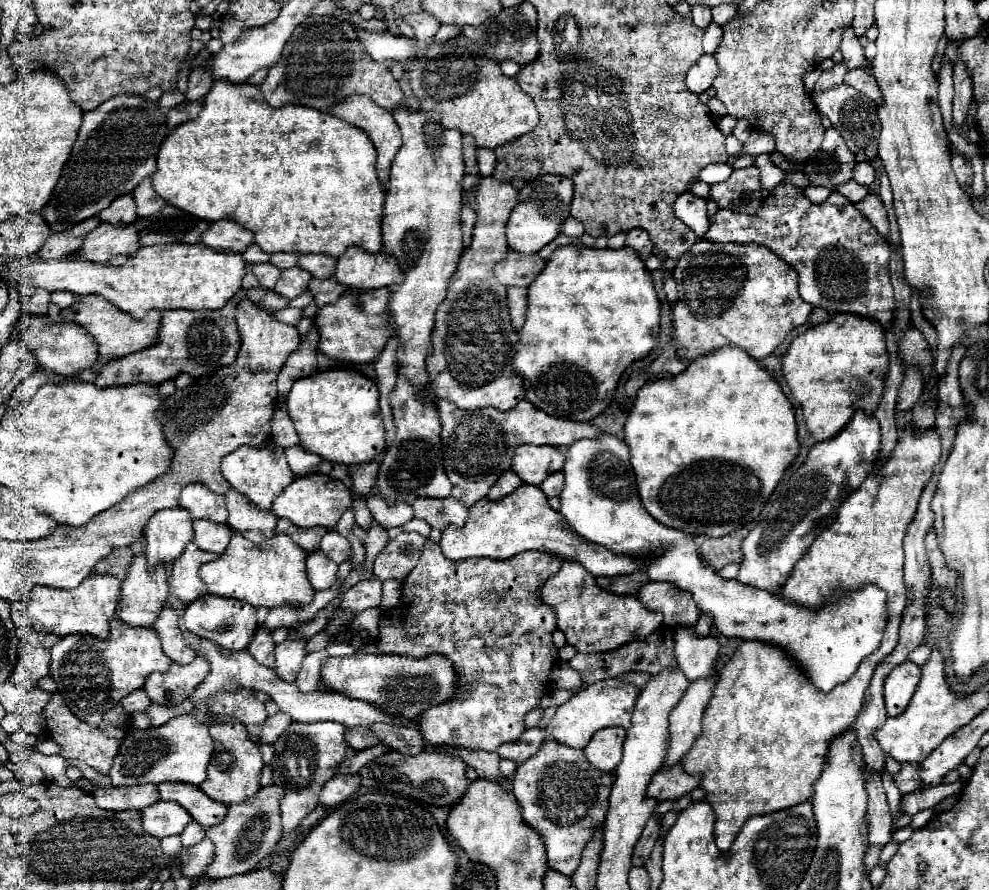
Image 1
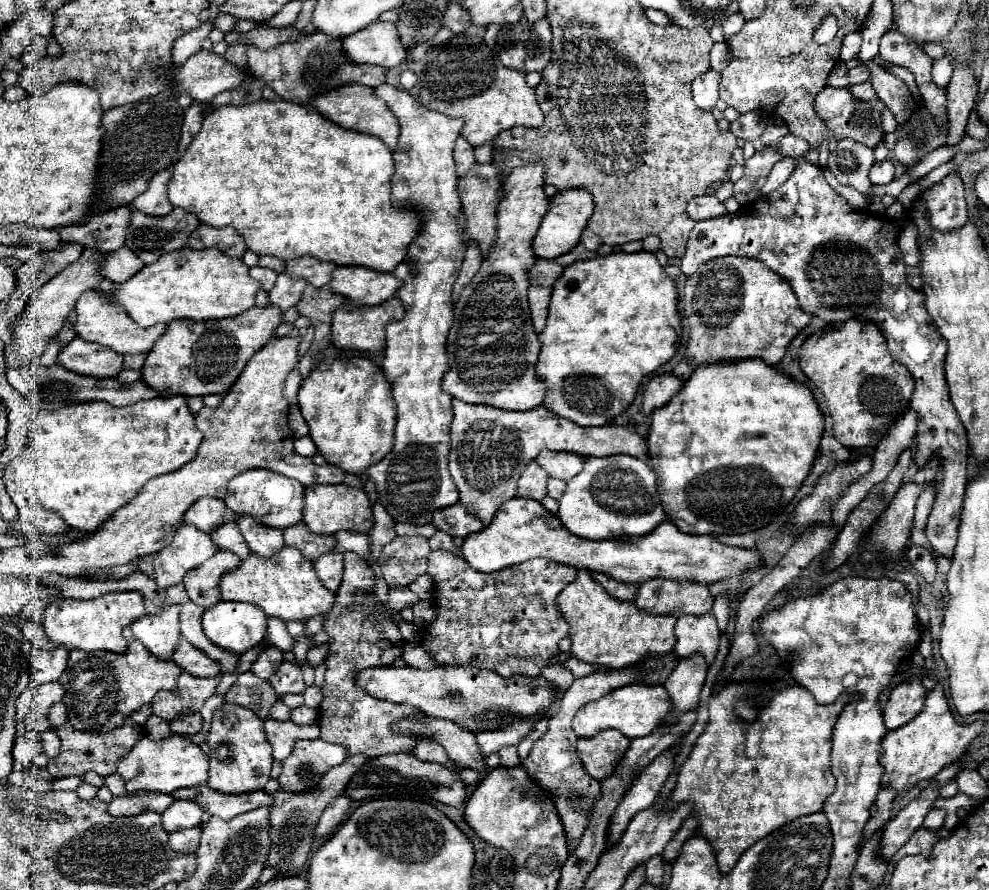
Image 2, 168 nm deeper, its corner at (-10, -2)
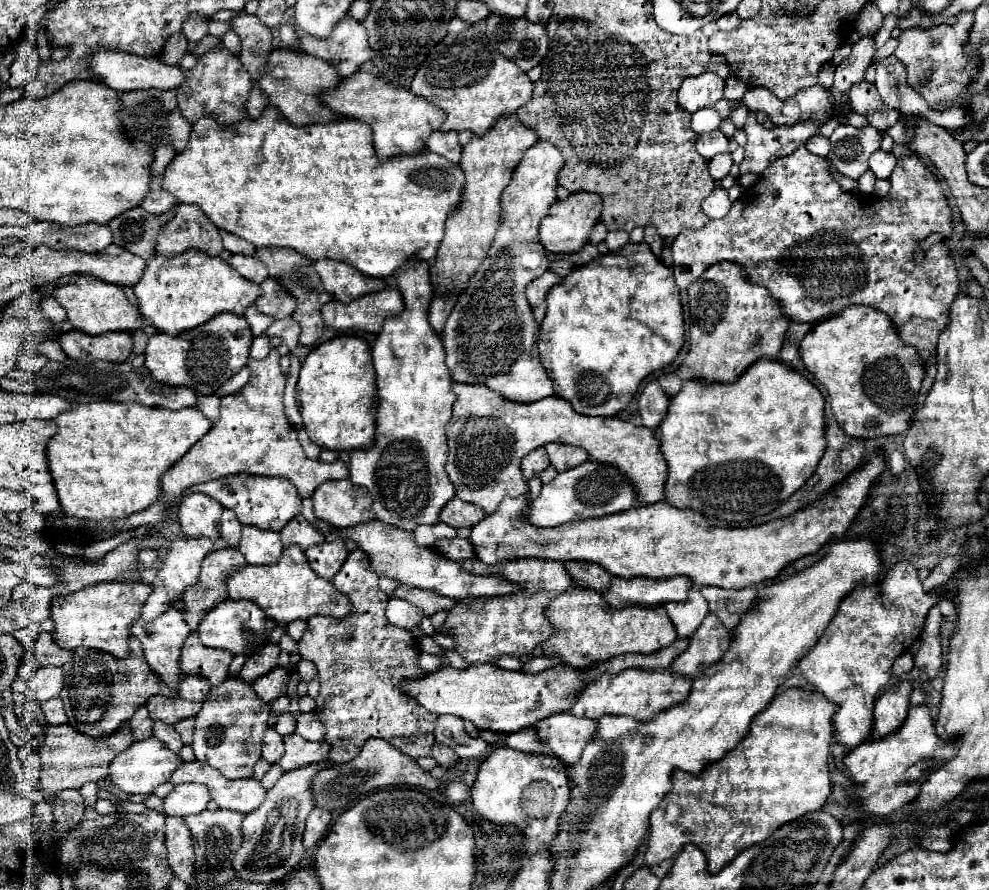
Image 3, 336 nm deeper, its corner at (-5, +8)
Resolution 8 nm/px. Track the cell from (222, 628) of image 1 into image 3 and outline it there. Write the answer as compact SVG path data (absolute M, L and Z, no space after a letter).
M225 600L225 602L219 602L211 612L205 614L197 632L199 632L201 642L209 648L227 650L235 656L237 654L251 656L253 652L261 650L261 646L269 644L269 632L273 628L275 628L275 622L271 618L265 618L265 612L261 612L261 608L255 602Z

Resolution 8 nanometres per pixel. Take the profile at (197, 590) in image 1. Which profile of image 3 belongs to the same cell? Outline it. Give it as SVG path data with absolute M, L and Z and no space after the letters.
M237 548L217 550L205 556L199 582L183 594L183 614L189 628L195 632L201 618L227 596L227 578L245 566L245 558Z

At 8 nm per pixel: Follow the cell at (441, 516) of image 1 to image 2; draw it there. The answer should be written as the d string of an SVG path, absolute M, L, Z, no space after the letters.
M460 502L436 510L434 518L432 518L432 524L436 528L448 532L450 536L460 536L460 538L466 538L468 534L484 528L484 524L476 516L466 512L466 508L462 508Z

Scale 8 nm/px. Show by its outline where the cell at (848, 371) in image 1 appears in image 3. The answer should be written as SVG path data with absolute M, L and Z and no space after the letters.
M847 306L841 314L815 324L803 338L799 352L807 370L825 386L833 414L847 436L869 440L877 436L903 434L907 430L915 414L925 366L921 366L921 358L917 358L917 350L901 342L897 326L889 322L887 314L881 314L881 310L869 310L869 306Z

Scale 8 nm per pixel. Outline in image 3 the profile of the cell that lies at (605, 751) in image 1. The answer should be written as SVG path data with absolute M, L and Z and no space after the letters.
M567 712L549 716L535 726L537 738L551 748L551 752L565 764L577 762L581 750L593 740L595 722L589 718L577 718Z

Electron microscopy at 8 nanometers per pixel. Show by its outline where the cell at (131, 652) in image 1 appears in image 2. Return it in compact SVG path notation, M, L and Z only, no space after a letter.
M136 640L124 654L104 650L88 654L74 648L74 652L70 652L70 664L60 676L60 684L66 688L64 704L74 728L84 732L110 732L118 728L130 712L138 710L142 704L150 704L158 690L172 690L180 674L178 664L172 660L154 660Z

